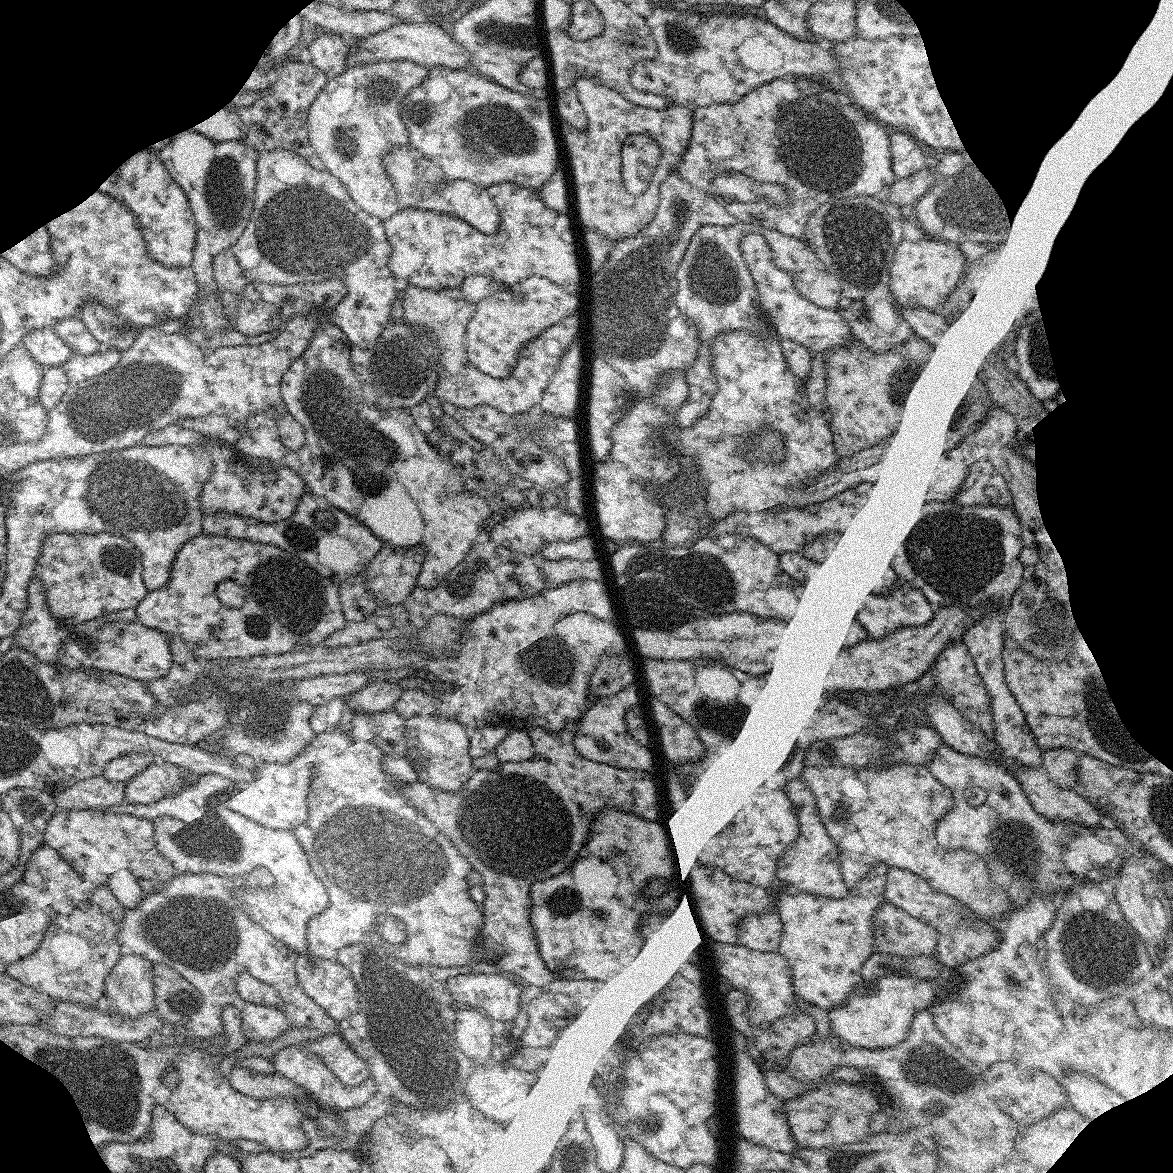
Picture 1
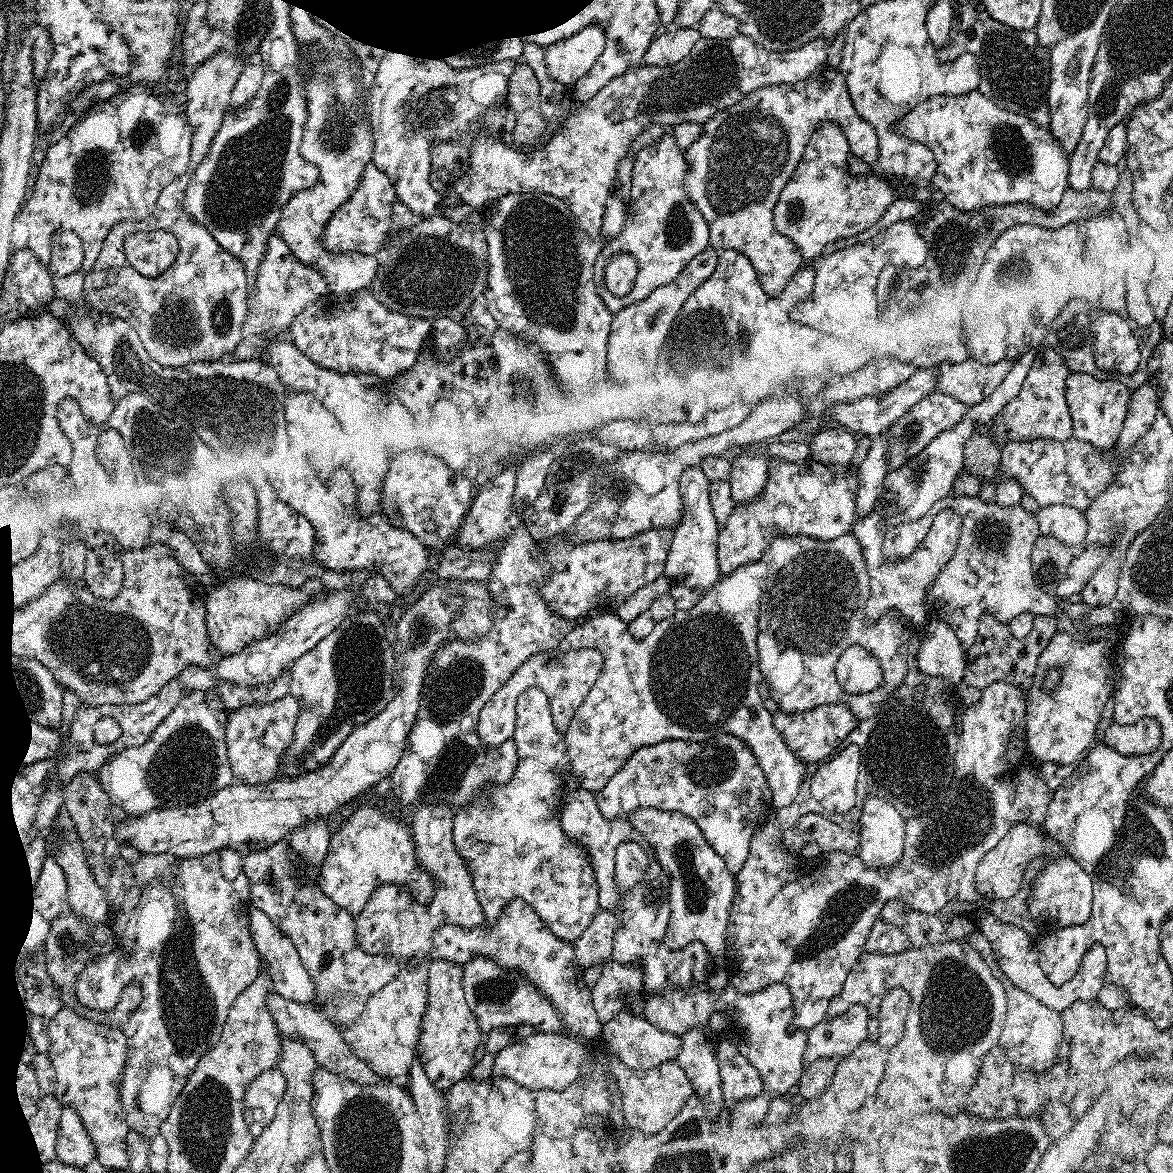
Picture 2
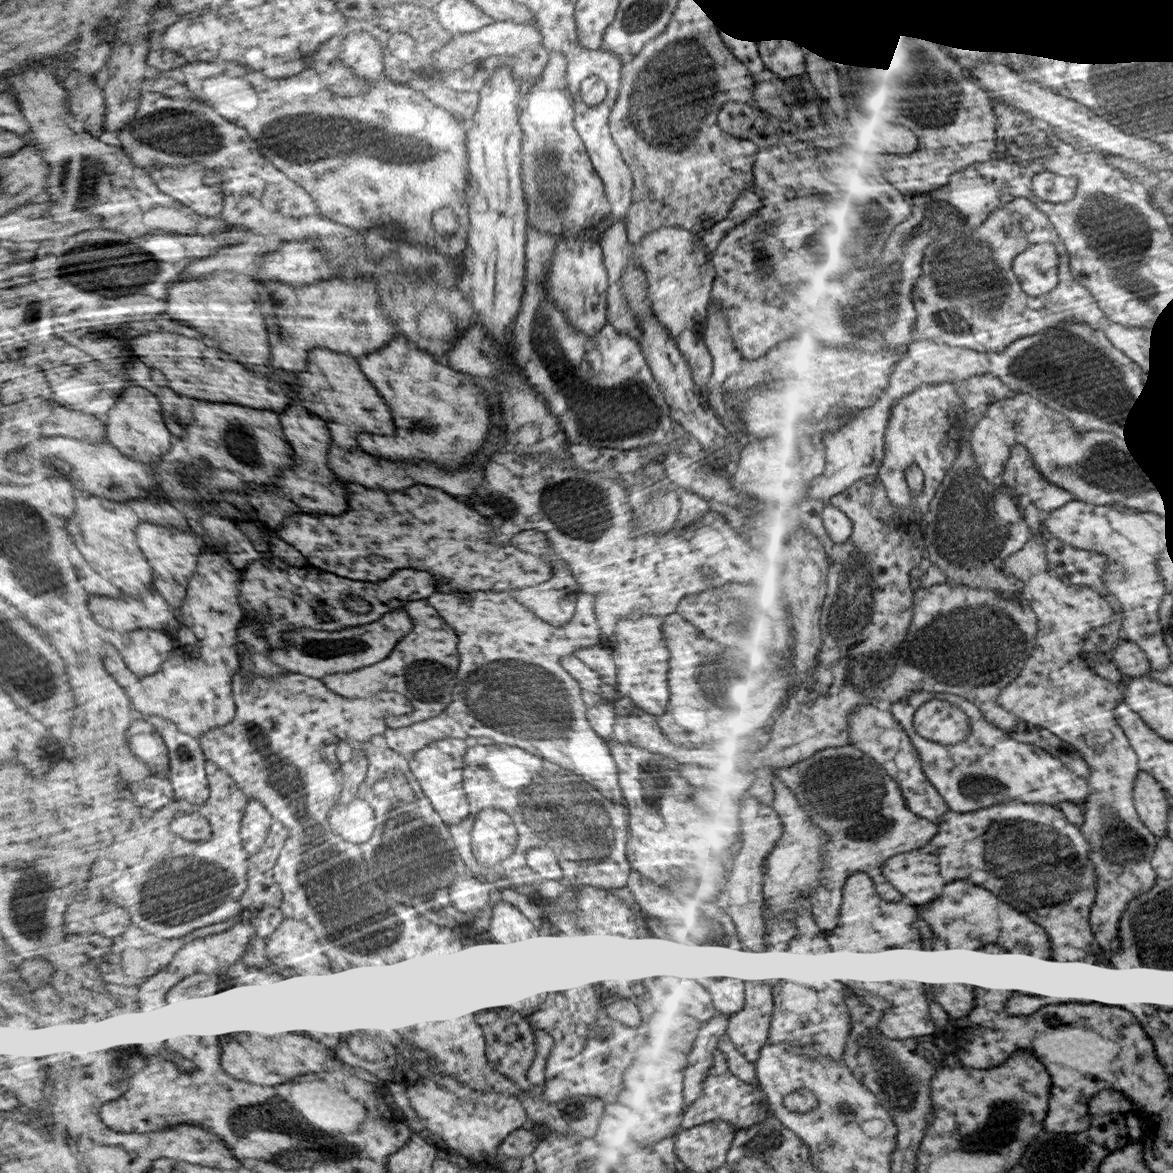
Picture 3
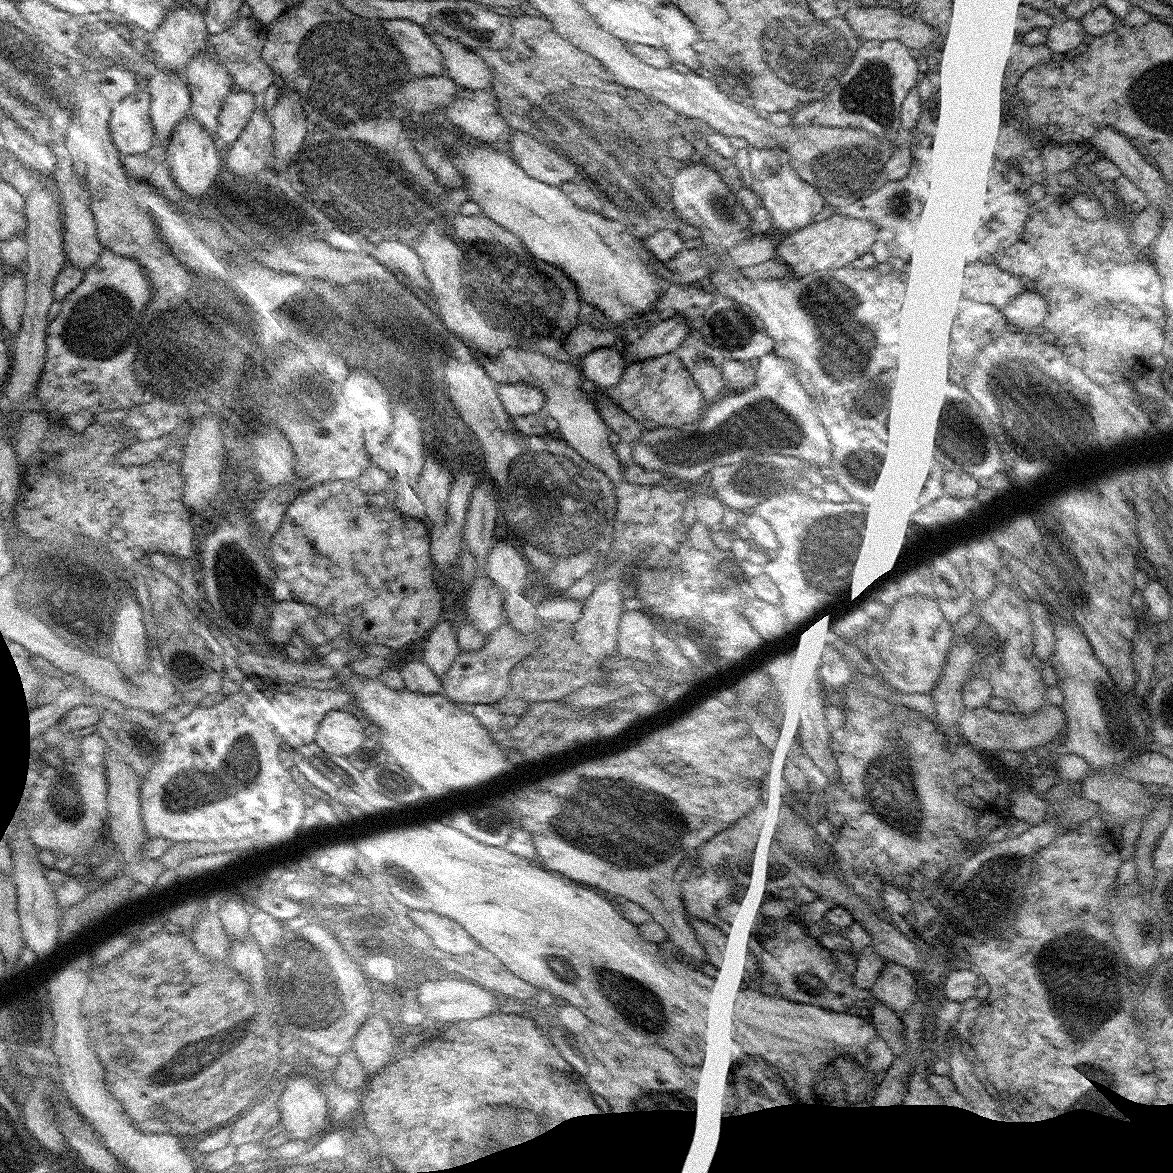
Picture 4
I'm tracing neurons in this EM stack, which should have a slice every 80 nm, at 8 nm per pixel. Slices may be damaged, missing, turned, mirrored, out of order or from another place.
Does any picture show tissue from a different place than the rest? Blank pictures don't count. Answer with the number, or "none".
4

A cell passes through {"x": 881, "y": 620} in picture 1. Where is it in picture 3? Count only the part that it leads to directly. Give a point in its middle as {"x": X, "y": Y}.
{"x": 581, "y": 278}

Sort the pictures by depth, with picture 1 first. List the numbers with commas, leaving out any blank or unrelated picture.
1, 2, 3

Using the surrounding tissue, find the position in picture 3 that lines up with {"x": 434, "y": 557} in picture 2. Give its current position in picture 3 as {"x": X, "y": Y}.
{"x": 707, "y": 496}

